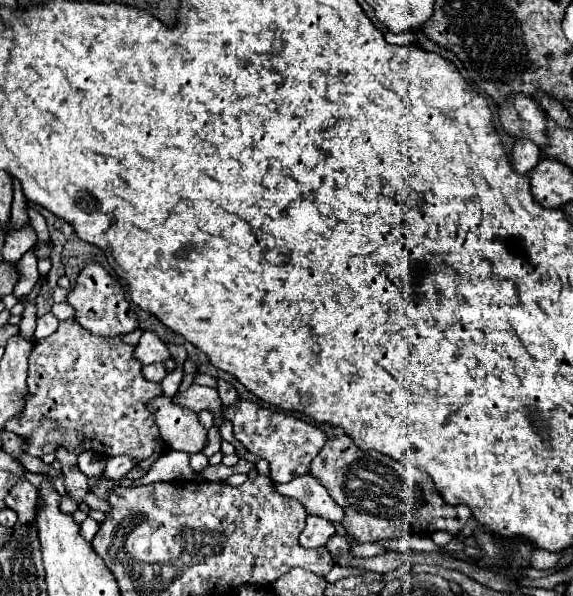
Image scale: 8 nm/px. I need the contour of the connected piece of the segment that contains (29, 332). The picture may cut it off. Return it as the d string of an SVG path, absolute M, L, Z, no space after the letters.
M21 299L21 301L25 303L25 313L23 313L23 319L19 323L19 329L21 329L25 339L35 341L35 321L37 321L37 317L35 317L35 303L27 303L27 299Z

